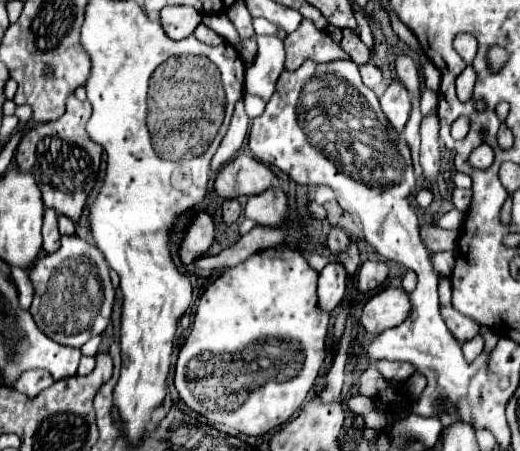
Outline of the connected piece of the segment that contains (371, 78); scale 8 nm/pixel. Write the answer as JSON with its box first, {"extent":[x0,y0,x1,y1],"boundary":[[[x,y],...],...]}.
{"extent":[361,59,381,87],"boundary":[[[371,59],[361,67],[361,77],[363,77],[363,83],[367,87],[375,87],[375,85],[381,83],[381,71],[373,65]]]}

